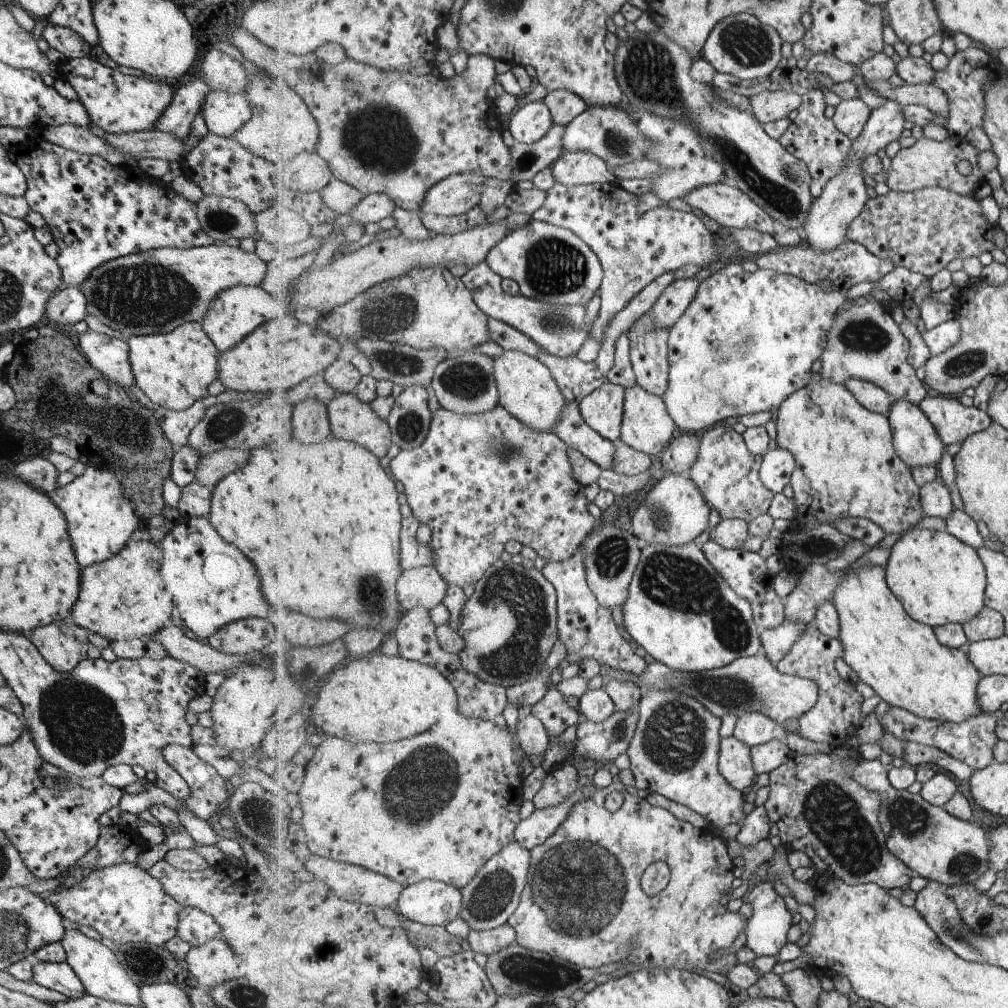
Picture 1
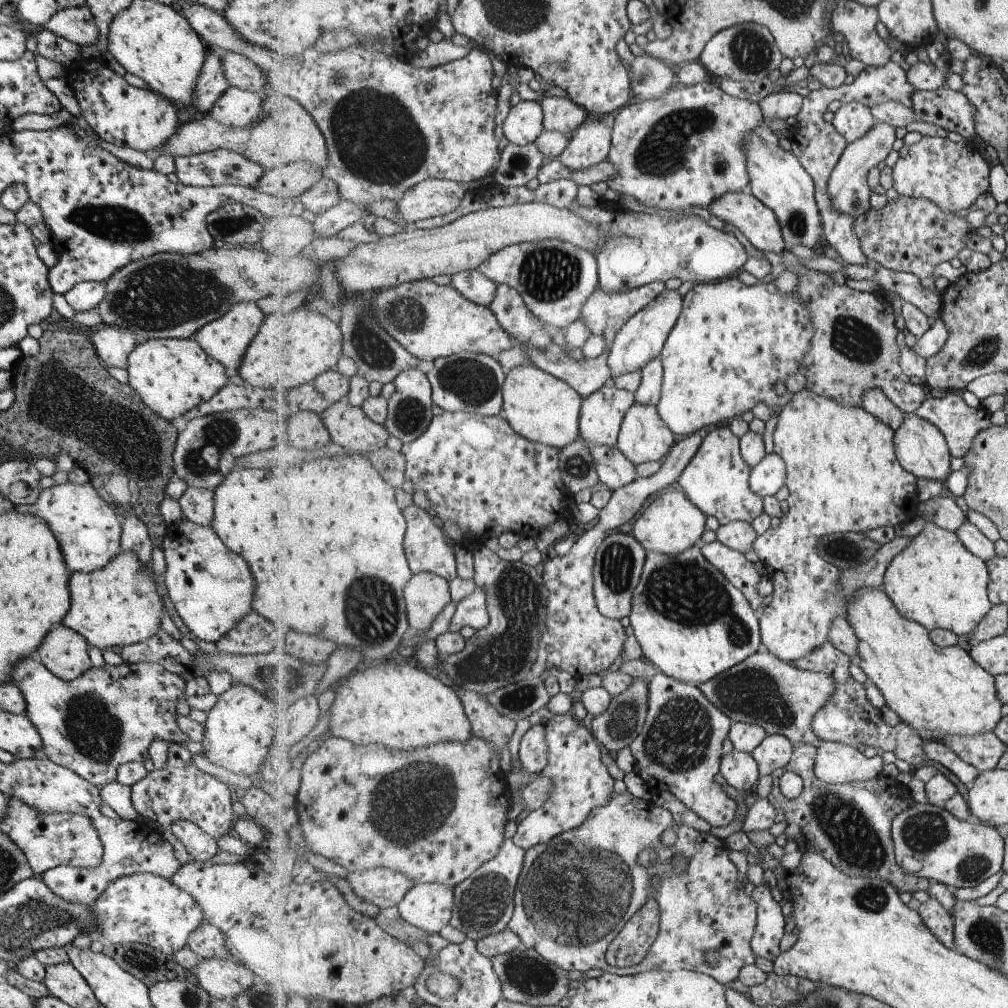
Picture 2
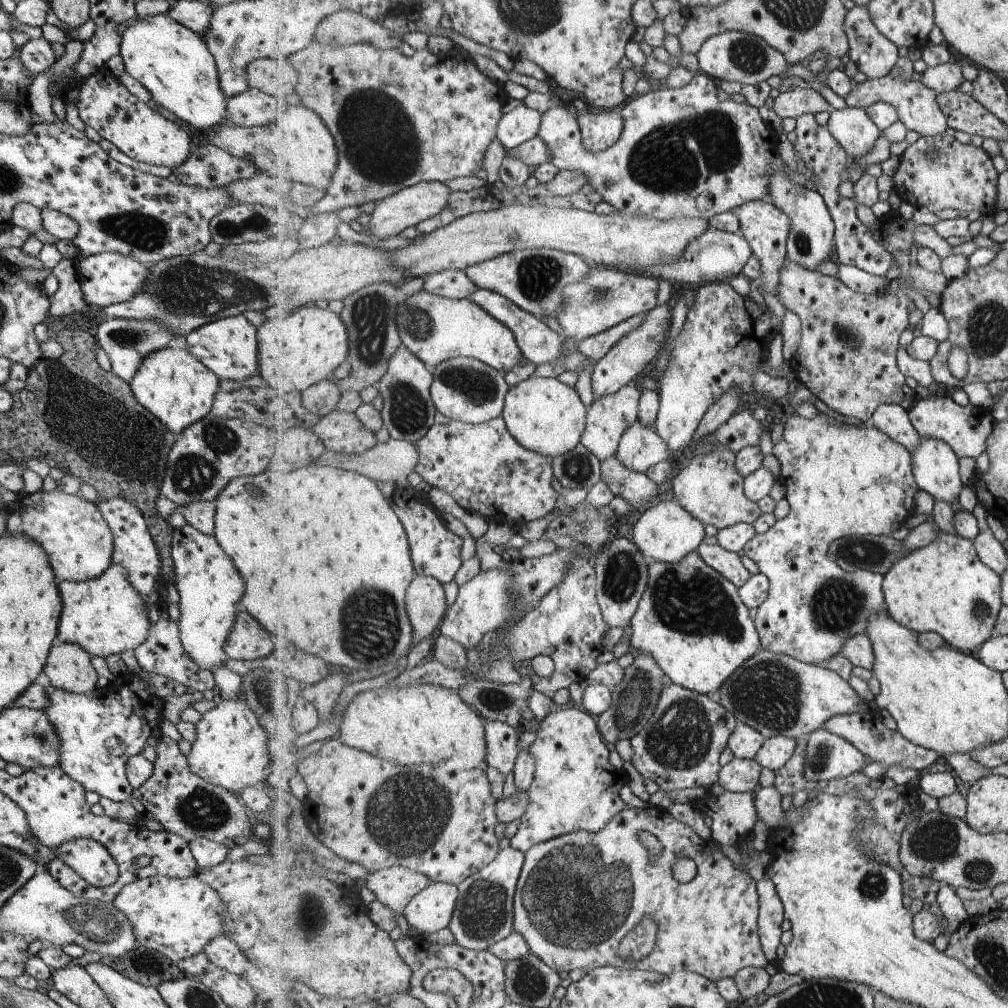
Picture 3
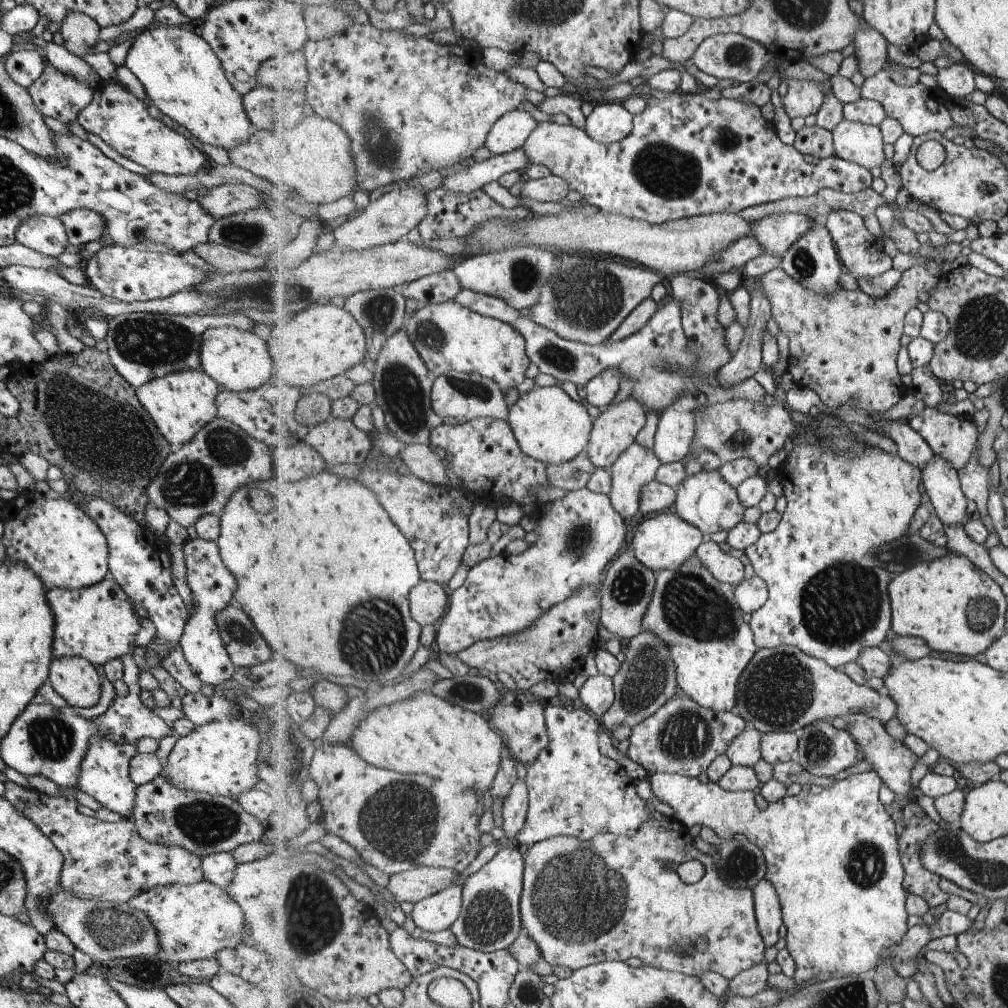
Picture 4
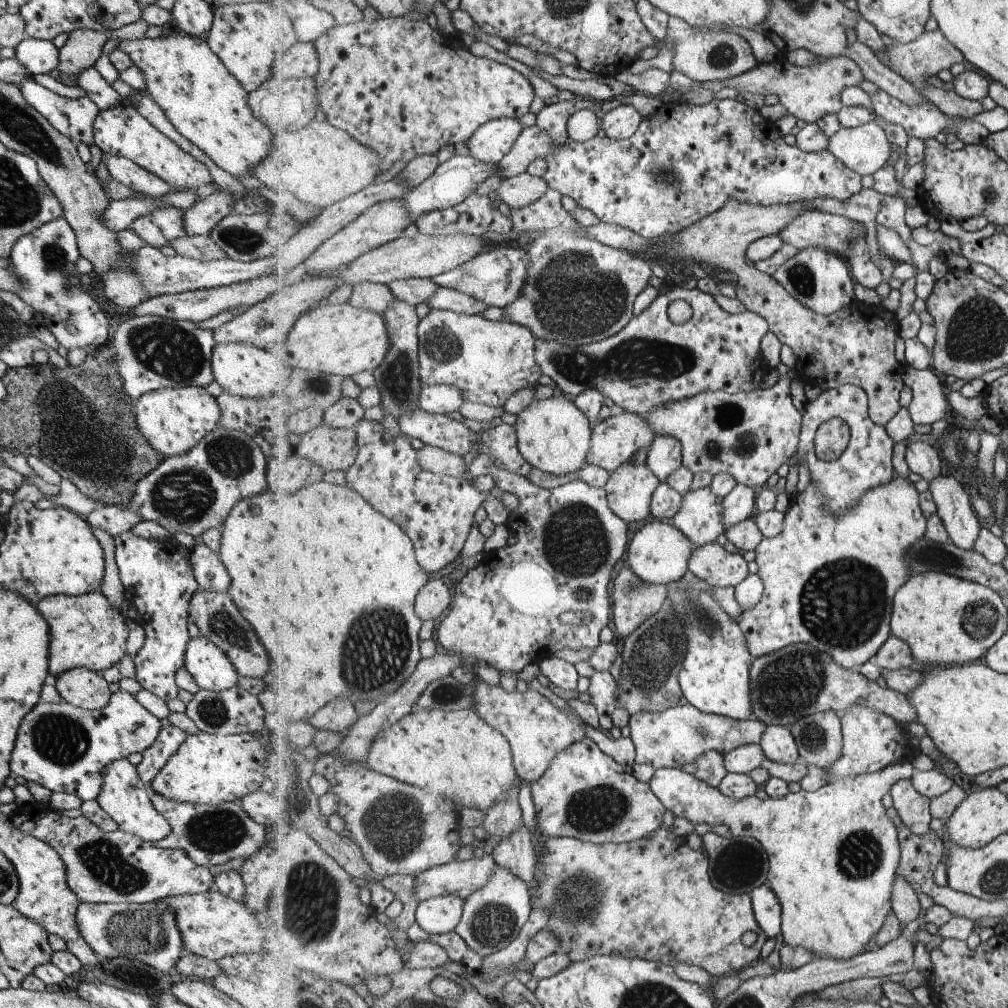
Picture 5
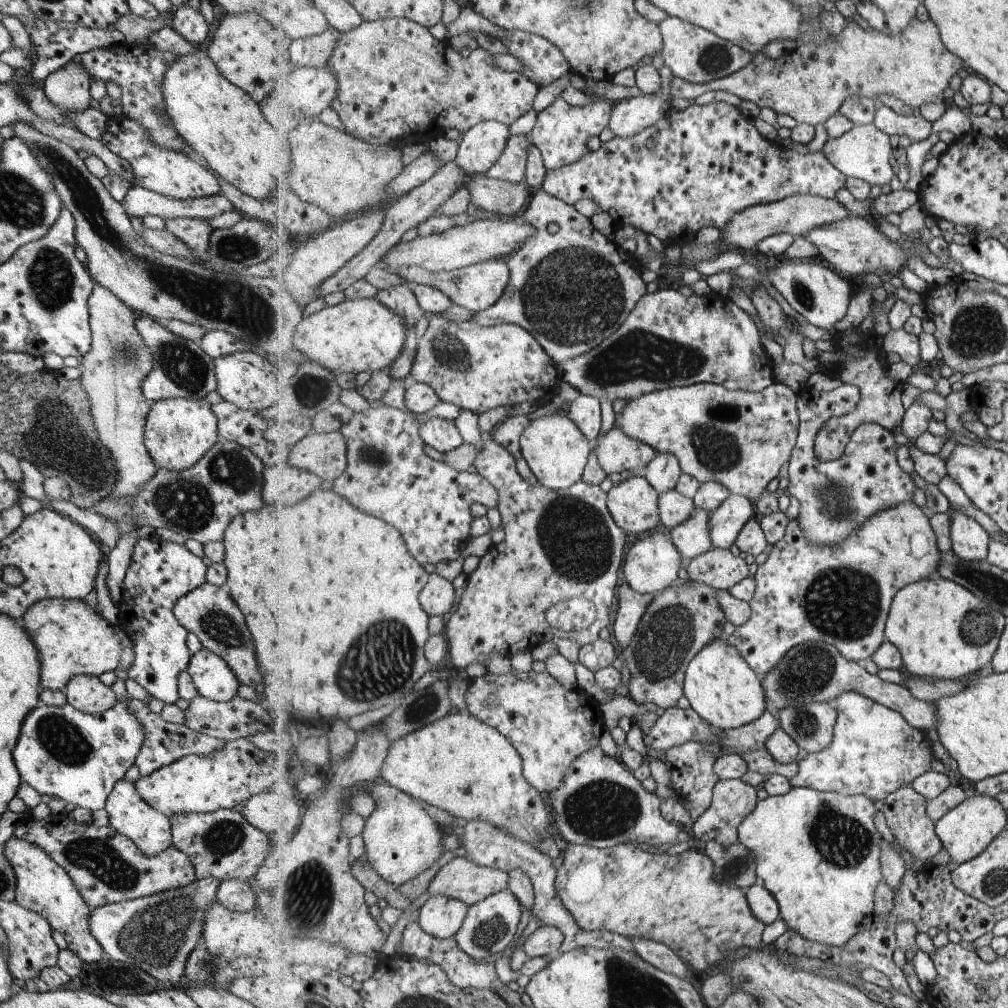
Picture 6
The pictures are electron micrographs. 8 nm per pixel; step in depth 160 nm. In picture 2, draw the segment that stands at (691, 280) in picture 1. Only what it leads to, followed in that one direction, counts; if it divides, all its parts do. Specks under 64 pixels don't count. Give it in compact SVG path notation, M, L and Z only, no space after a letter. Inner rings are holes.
M667 289L627 321L626 326L616 336L616 341L609 355L608 363L611 367L612 379L623 373L639 371L662 354L665 343L683 312L684 298L684 294L678 289Z

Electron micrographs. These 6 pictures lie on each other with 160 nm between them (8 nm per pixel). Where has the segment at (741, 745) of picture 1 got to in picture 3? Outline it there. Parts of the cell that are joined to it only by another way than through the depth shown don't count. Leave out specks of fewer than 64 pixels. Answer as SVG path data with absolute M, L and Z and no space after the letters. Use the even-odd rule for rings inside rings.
M756 759L734 760L722 768L719 784L733 793L753 792L760 785L762 765Z

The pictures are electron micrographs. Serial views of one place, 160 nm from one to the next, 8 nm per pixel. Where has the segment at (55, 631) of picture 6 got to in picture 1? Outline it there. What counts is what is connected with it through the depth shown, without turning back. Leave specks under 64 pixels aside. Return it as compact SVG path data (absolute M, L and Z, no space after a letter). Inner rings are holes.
M130 539L110 559L82 568L79 594L69 620L110 643L149 637L163 628L170 620L173 603L158 573L161 549L150 539Z

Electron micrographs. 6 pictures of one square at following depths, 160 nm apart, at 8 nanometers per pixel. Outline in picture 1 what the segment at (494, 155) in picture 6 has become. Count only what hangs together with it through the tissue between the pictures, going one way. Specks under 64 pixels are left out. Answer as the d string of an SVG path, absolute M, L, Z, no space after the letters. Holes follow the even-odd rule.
M544 100L533 101L512 116L508 130L516 142L530 145L547 136L554 124L550 106Z

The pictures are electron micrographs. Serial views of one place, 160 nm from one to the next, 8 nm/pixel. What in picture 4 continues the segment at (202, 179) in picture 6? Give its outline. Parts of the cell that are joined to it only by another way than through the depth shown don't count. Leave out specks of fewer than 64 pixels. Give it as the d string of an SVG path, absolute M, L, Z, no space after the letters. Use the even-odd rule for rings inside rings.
M104 82L95 88L91 103L77 114L76 121L85 132L98 136L119 155L153 173L185 176L199 173L203 168L205 158L191 142L167 128L163 121L151 118L145 104L119 83Z

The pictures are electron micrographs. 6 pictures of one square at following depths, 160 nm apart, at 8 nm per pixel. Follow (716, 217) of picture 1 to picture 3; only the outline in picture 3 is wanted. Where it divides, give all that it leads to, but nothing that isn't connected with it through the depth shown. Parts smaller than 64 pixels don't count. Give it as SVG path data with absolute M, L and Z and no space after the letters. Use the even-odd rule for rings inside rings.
M769 199L747 202L747 204L735 208L732 212L735 212L740 222L740 233L750 242L754 255L761 262L762 274L756 284L756 294L763 300L766 295L777 296L780 272L787 258L786 242L789 234L791 234L791 218L783 210L779 210L777 206L774 206ZM760 291L762 292L760 293Z

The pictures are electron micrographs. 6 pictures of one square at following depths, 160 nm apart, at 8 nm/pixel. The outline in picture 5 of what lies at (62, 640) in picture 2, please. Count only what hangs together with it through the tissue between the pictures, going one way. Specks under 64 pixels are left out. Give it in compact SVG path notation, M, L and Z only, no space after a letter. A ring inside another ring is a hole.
M87 668L61 672L53 686L62 701L87 711L102 710L110 698L108 683Z

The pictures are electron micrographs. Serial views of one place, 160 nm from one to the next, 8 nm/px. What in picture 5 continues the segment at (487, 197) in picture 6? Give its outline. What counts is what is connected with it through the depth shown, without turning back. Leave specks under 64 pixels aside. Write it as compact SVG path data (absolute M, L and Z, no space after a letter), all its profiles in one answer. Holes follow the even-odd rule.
M524 173L523 175L505 178L495 196L509 208L525 208L543 198L550 187L544 177Z

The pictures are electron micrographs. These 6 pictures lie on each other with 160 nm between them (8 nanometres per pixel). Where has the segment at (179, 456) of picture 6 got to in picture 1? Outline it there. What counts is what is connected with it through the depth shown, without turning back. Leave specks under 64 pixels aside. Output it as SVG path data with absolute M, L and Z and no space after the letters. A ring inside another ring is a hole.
M200 321L180 324L169 332L130 336L125 341L134 384L155 407L186 409L207 395L207 385L216 380L219 352L203 332Z

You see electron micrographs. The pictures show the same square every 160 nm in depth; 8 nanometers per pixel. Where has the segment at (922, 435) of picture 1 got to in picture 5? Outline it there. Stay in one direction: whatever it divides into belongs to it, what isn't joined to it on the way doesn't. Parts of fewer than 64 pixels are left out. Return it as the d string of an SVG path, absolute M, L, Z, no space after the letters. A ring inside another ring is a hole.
M957 473L939 476L939 478L930 483L929 489L935 498L938 514L946 525L950 540L958 548L967 551L973 550L982 531L981 524L979 524L979 516L972 504L975 495L969 492Z

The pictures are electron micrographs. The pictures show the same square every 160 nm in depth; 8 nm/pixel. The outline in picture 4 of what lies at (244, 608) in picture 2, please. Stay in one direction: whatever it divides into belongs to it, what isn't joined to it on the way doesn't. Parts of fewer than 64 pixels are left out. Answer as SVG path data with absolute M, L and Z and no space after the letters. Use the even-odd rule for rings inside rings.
M195 537L182 543L183 564L185 564L185 582L192 598L192 608L183 625L178 647L191 670L202 683L215 686L229 678L235 670L221 642L214 616L228 605L236 589L235 577L227 570L220 559L215 541Z

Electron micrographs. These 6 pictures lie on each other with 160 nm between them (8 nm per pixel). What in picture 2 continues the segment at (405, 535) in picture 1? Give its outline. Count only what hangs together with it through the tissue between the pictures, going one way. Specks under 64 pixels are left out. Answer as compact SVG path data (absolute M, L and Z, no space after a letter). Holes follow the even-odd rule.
M411 505L403 514L407 519L406 539L404 540L405 552L414 574L429 571L448 581L458 578L458 564L456 561L455 543L453 543L445 533L442 526L437 526L437 522L433 520L434 516L426 509L419 506Z

